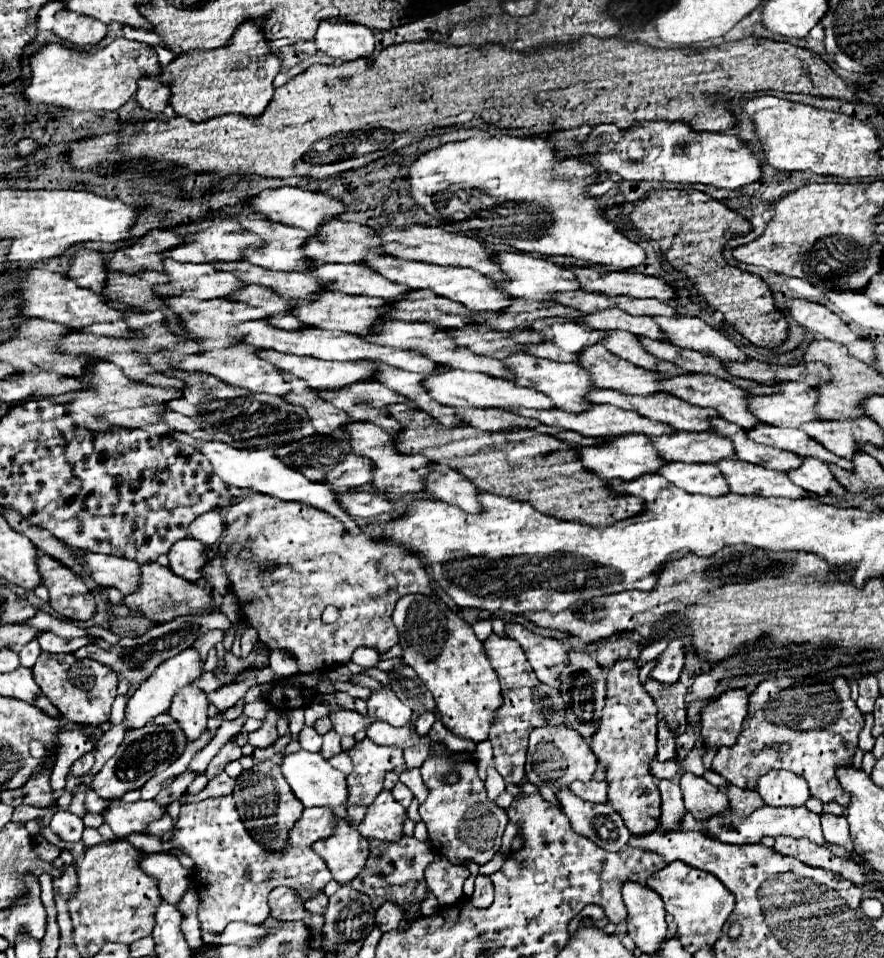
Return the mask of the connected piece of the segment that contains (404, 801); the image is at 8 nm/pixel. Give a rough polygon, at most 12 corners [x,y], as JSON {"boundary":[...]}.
{"boundary":[[395,784],[391,794],[401,806],[409,806],[413,792],[401,784]]}

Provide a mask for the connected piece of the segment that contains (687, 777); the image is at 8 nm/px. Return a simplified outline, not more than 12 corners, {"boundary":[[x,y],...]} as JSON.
{"boundary":[[681,776],[685,808],[697,820],[725,810],[727,794],[701,776]]}

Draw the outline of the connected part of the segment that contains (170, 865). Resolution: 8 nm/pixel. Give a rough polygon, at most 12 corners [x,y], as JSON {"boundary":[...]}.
{"boundary":[[173,852],[145,854],[139,868],[157,880],[161,896],[177,904],[191,870]]}

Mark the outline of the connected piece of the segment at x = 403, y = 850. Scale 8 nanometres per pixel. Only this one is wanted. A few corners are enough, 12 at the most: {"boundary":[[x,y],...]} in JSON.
{"boundary":[[369,840],[363,870],[349,882],[373,908],[421,902],[431,842]]}

